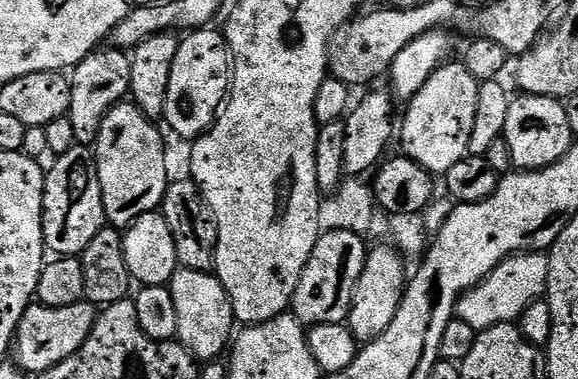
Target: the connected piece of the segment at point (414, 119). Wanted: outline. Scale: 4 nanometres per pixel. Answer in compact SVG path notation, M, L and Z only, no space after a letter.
M446 62L423 82L423 90L408 101L405 121L399 124L399 140L404 155L411 157L430 174L444 174L469 155L471 130L475 130L475 106L479 102L481 84L465 68L464 63Z

